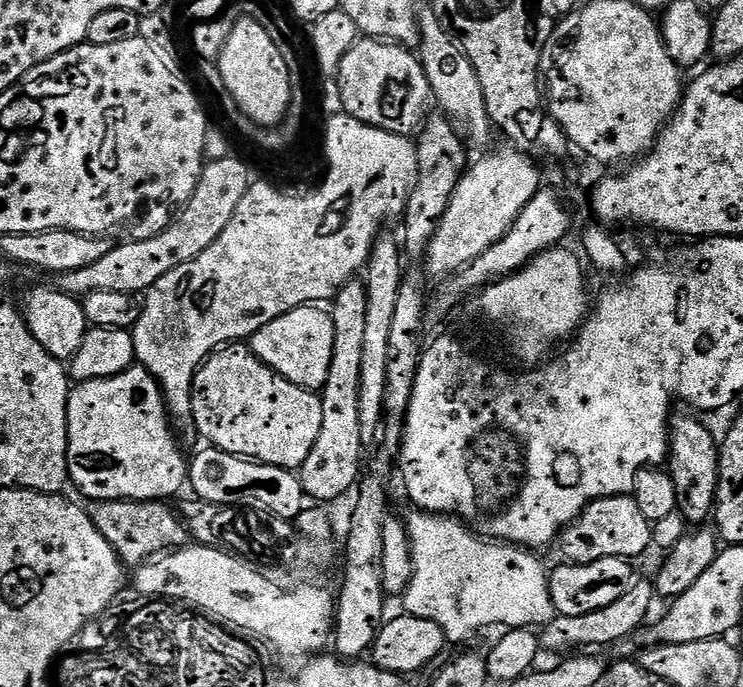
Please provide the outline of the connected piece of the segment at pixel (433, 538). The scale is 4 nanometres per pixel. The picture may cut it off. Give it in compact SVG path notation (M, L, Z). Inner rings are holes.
M412 510L406 516L406 527L412 547L412 577L402 594L403 611L410 616L426 618L442 626L445 641L468 640L483 628L505 624L505 629L543 629L558 613L550 598L549 569L535 551L514 544L481 538L459 518L448 514Z

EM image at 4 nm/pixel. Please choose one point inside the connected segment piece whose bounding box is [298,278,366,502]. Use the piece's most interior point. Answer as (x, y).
(332, 468)

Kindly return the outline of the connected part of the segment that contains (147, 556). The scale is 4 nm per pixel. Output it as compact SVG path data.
M94 500L87 505L86 511L98 534L114 546L121 561L128 566L139 566L189 543L187 528L179 515L166 505L164 500Z

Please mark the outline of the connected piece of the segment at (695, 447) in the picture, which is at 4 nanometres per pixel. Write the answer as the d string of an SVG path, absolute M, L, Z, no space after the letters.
M695 415L676 416L670 420L670 439L666 471L674 482L676 511L682 514L689 525L704 526L713 519L718 490L718 470L720 469L720 449L718 440Z

